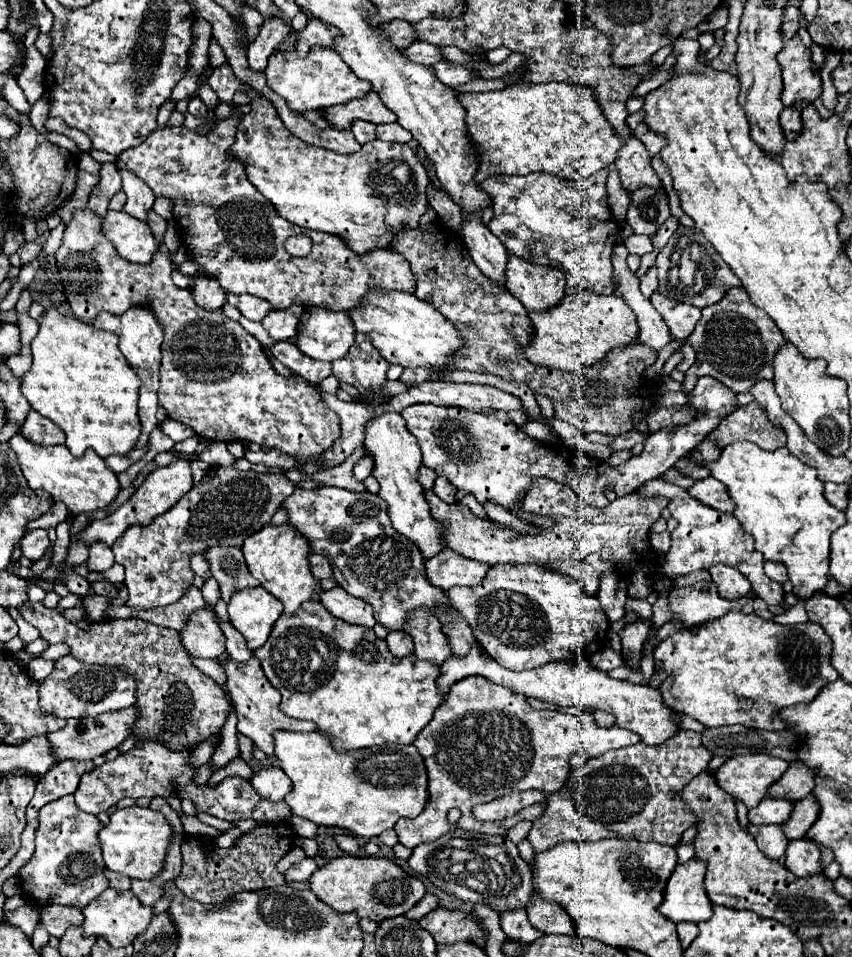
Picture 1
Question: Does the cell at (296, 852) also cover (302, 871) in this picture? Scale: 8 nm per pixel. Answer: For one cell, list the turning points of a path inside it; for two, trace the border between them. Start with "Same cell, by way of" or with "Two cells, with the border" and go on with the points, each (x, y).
Two cells, with the border (284, 874), (292, 866), (295, 866), (297, 863), (299, 863), (299, 861), (302, 861), (306, 857)

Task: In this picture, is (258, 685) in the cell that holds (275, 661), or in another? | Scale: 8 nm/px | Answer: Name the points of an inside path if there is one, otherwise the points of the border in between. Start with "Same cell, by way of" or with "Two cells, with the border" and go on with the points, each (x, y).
Two cells, with the border (254, 654), (259, 658), (260, 666), (263, 668), (271, 685), (281, 692), (279, 709), (289, 717), (312, 721), (316, 725), (316, 730)

